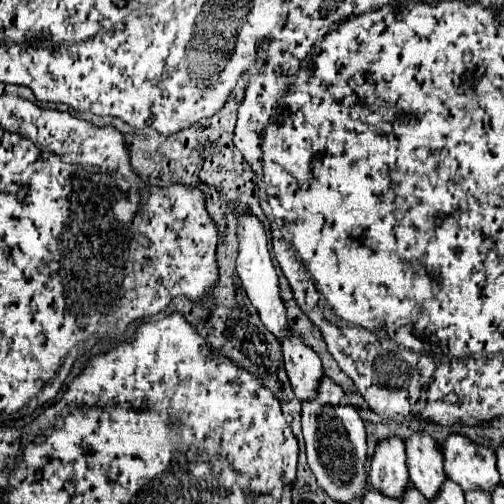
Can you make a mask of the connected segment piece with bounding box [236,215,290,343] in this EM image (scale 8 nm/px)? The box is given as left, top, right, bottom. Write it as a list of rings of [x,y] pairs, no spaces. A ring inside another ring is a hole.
[[[242,215],[240,225],[238,225],[238,241],[240,241],[240,251],[238,251],[238,259],[236,259],[236,271],[240,275],[242,287],[250,299],[250,303],[256,307],[262,325],[282,343],[286,337],[290,337],[290,327],[286,321],[286,307],[284,307],[284,301],[280,297],[278,275],[272,267],[270,253],[266,247],[264,227],[254,215]]]

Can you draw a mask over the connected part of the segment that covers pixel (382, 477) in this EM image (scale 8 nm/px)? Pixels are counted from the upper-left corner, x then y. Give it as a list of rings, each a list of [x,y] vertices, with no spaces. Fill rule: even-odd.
[[[392,437],[376,447],[370,465],[370,483],[382,495],[402,499],[402,493],[410,485],[410,475],[406,467],[406,449],[402,439]]]

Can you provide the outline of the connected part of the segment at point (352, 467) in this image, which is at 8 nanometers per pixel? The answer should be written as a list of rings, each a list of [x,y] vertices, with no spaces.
[[[322,377],[318,387],[318,397],[314,401],[306,401],[302,405],[302,435],[306,443],[308,465],[316,475],[318,487],[338,503],[350,503],[354,499],[362,499],[368,483],[366,471],[366,429],[358,415],[358,411],[348,403],[348,397],[328,377]]]

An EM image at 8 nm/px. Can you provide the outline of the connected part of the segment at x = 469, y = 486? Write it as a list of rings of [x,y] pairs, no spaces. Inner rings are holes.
[[[450,435],[442,447],[446,477],[462,487],[462,491],[482,489],[492,493],[500,483],[496,455],[466,437]]]

